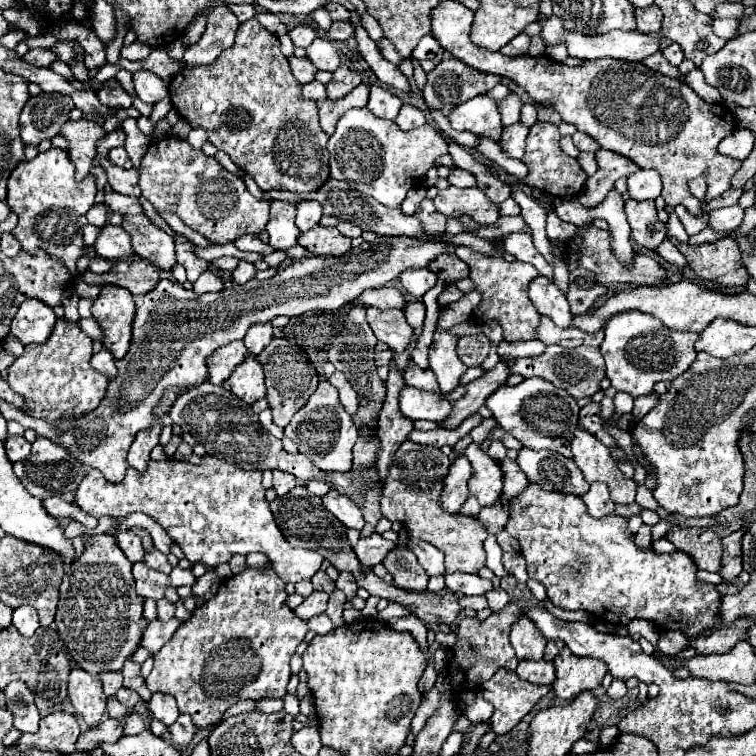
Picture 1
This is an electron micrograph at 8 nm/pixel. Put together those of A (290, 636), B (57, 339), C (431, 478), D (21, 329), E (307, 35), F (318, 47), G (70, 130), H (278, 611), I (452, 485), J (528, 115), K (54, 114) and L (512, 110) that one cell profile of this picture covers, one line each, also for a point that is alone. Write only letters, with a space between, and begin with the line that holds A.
A H
B
C
D
E
F
G
I
J
K
L

